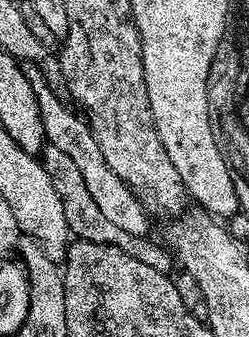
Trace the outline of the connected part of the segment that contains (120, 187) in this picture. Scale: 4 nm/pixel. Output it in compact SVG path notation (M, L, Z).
M22 63L21 69L23 74L27 74L27 82L31 82L31 90L35 90L35 98L39 98L39 114L43 114L43 130L46 141L59 146L59 150L63 150L75 161L75 166L83 174L83 182L91 193L91 198L98 204L99 211L110 222L115 222L115 226L127 230L127 234L148 237L150 235L150 213L141 203L137 193L121 181L119 174L115 174L115 170L111 170L111 166L107 166L107 162L103 158L103 150L99 150L99 142L95 142L88 123L72 107L69 109L57 97L59 95L58 89L53 88L47 82L47 78L43 78L43 70L39 70L39 66Z

